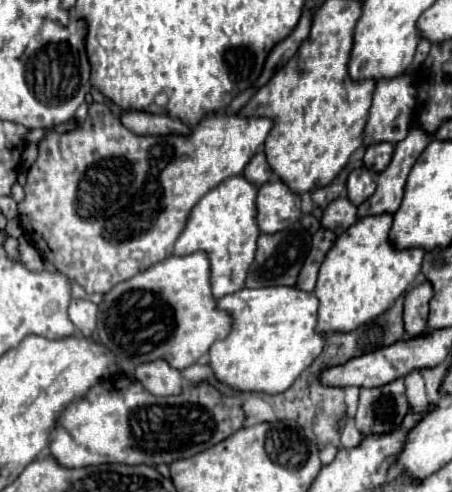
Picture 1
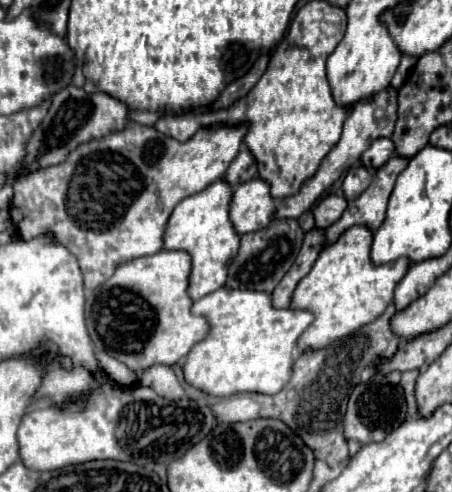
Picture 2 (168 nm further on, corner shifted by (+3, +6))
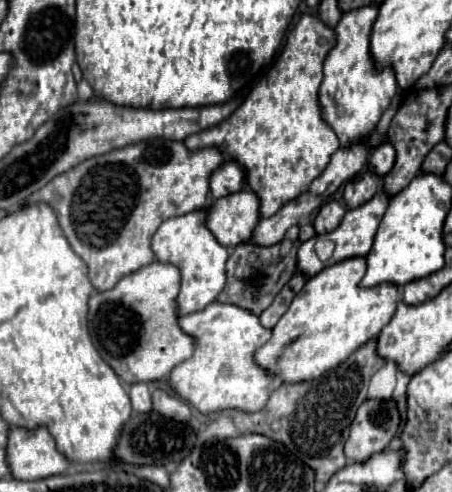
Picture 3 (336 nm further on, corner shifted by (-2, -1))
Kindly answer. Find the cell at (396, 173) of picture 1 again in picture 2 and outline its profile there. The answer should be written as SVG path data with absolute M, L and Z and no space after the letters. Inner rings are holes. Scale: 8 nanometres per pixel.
M392 156L382 168L378 168L374 182L366 188L366 192L356 200L356 214L350 210L344 212L344 216L326 230L326 244L332 244L346 228L354 224L364 224L372 230L378 230L378 226L386 218L386 208L388 208L388 198L394 190L394 182L398 174L408 166L406 156Z

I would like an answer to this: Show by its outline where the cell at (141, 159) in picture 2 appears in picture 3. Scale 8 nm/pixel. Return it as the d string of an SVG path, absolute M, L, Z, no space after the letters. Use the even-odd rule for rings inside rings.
M149 139L79 163L33 193L27 203L45 201L55 209L73 251L89 267L93 287L107 291L121 277L155 261L151 237L165 219L207 205L209 177L221 163L223 157L213 147L189 153L181 141Z

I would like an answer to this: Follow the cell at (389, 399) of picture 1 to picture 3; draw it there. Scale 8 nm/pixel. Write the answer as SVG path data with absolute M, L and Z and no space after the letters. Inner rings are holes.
M391 399L365 401L351 423L351 435L345 443L347 461L365 463L371 455L383 451L397 431L399 411Z

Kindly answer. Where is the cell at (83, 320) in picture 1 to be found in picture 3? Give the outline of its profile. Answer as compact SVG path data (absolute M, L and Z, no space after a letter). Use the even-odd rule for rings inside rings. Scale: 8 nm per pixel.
M135 383L129 389L133 411L137 413L149 413L151 411L151 391L145 383Z

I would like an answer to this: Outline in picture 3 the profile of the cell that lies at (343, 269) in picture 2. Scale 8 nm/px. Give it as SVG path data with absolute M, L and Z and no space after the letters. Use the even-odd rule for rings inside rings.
M347 259L309 279L273 327L271 339L255 351L255 363L289 385L313 381L339 367L353 351L377 337L395 313L399 289L391 283L361 289L359 281L363 275L365 259Z

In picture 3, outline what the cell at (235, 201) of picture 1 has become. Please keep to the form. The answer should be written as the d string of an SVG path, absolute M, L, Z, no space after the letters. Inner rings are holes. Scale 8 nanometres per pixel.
M205 209L193 211L181 217L167 219L153 235L151 249L155 259L161 263L171 263L181 273L181 287L175 299L177 315L189 315L195 311L205 309L215 297L221 293L225 285L225 263L227 263L227 249L217 243L213 233L205 227Z

